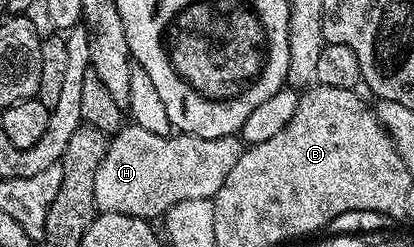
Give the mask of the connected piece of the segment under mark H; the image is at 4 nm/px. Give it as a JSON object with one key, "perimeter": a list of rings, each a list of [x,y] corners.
{"perimeter":[[[134,123],[125,124],[120,132],[109,140],[106,155],[102,163],[98,163],[98,175],[94,175],[94,199],[97,210],[100,213],[160,219],[166,210],[174,207],[174,203],[182,203],[182,199],[211,199],[215,197],[218,187],[226,183],[226,175],[234,171],[234,163],[238,163],[245,148],[244,142],[236,135],[202,139],[177,132],[167,137],[154,135],[151,131],[146,131],[146,127],[138,127]]]}

